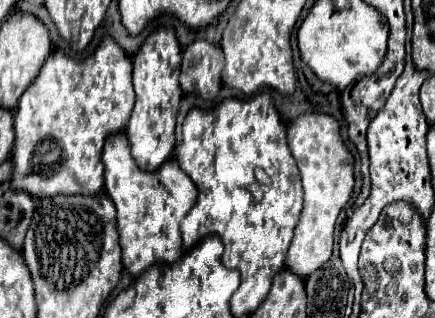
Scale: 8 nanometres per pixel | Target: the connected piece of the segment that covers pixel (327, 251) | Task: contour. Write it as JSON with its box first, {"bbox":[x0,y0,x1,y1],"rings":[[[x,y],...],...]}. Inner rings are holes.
{"bbox":[285,114,353,278],"rings":[[[303,114],[291,122],[287,128],[287,142],[293,158],[297,160],[301,182],[303,182],[303,210],[299,224],[295,228],[293,240],[289,244],[285,266],[297,276],[305,278],[317,268],[321,268],[333,250],[333,226],[353,192],[353,156],[345,148],[339,122],[329,114]]]}

